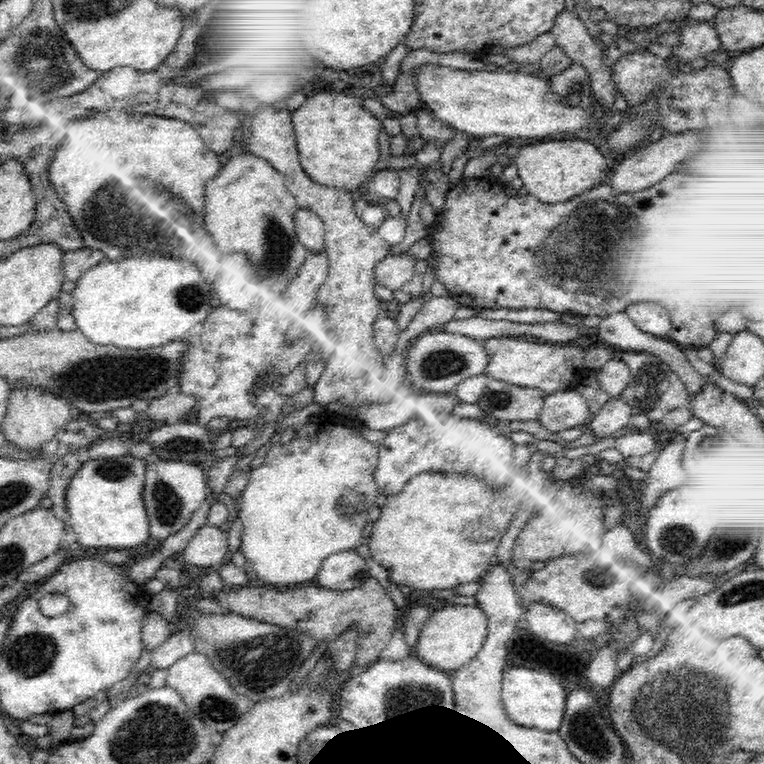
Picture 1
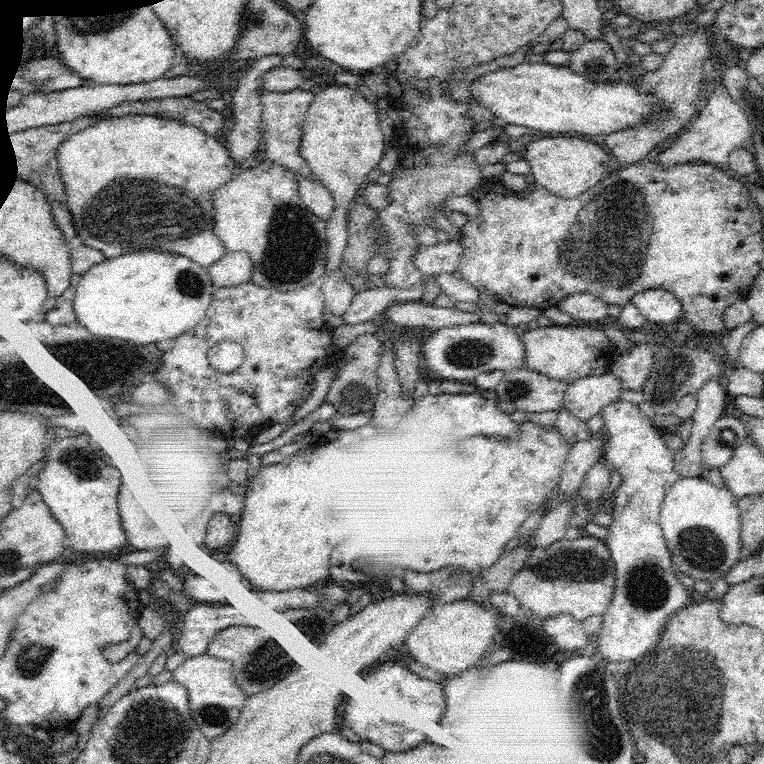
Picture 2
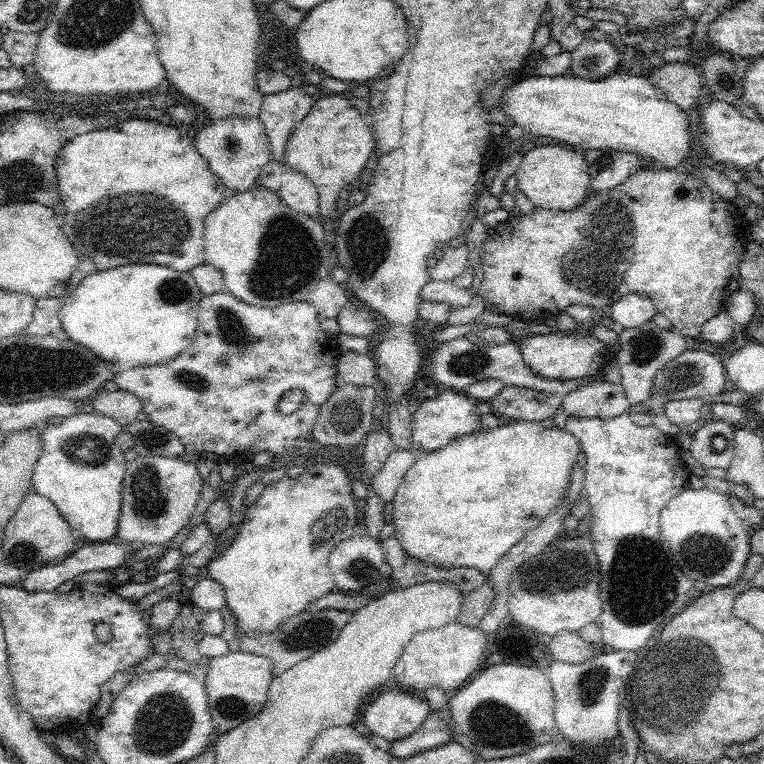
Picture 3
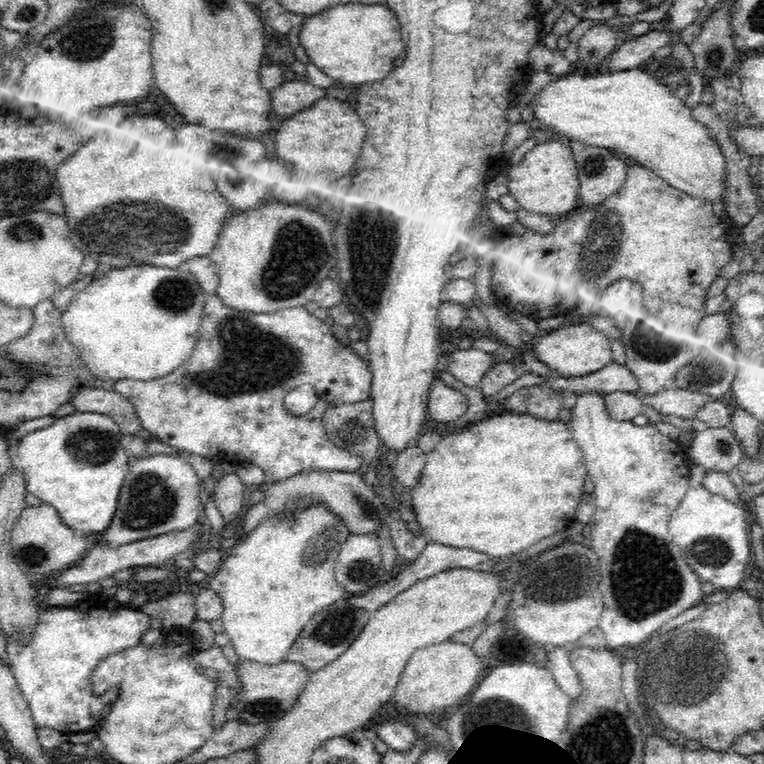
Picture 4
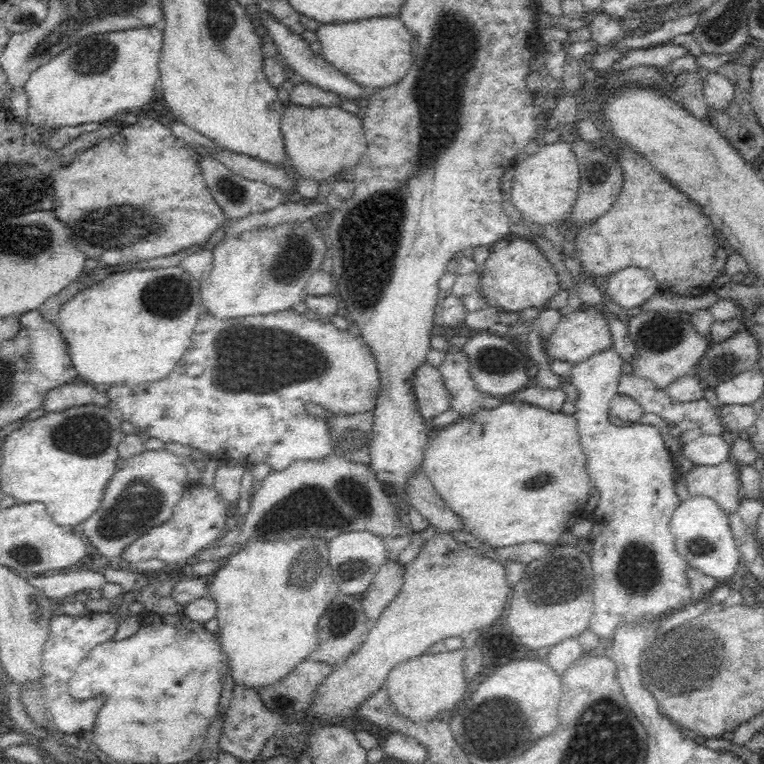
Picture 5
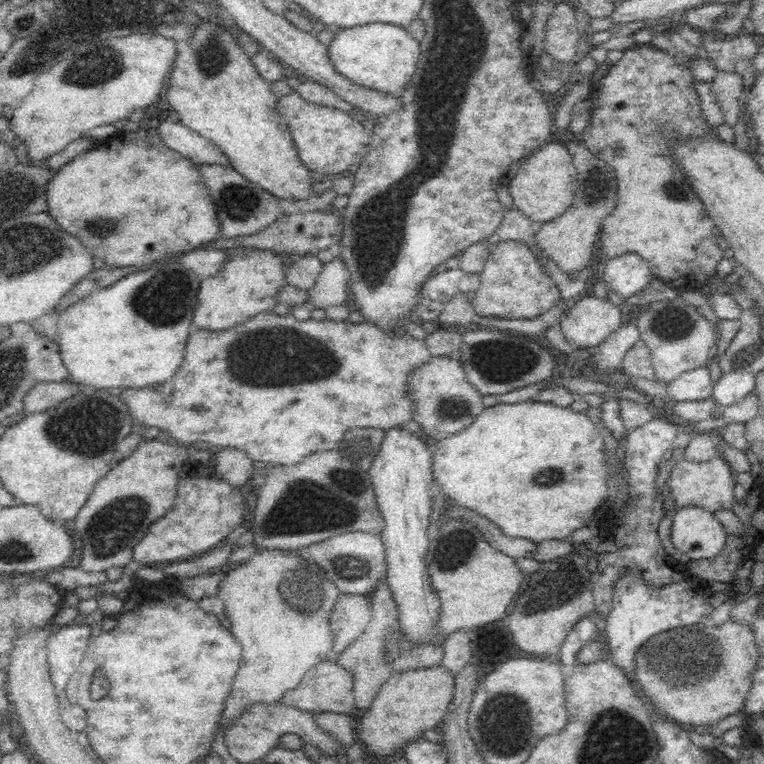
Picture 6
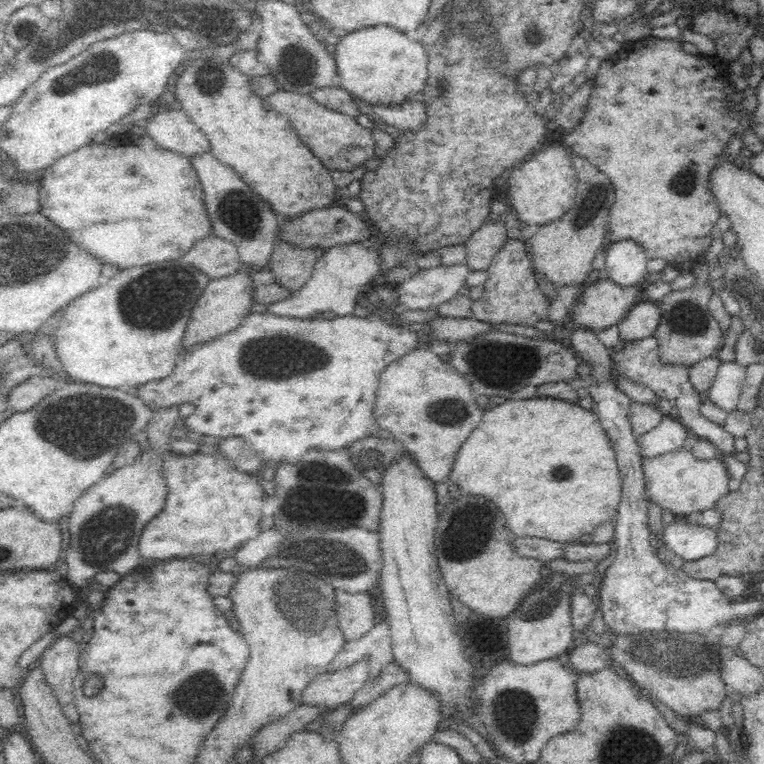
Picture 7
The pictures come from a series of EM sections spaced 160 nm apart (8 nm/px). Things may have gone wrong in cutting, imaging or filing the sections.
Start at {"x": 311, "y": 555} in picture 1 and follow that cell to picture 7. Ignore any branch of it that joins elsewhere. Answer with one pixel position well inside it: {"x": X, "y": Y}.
{"x": 288, "y": 616}

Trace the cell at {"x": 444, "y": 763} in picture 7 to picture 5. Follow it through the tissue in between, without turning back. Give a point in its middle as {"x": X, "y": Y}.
{"x": 404, "y": 750}

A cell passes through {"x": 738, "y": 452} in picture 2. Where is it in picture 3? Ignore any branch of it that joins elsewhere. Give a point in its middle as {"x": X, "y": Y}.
{"x": 749, "y": 466}

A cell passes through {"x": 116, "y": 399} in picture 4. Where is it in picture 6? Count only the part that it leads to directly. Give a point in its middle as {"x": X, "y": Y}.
{"x": 45, "y": 395}

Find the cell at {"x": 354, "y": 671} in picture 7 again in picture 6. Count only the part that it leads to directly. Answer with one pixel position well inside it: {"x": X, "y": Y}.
{"x": 327, "y": 688}

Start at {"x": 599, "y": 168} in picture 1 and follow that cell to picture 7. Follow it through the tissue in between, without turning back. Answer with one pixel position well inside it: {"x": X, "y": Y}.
{"x": 545, "y": 189}

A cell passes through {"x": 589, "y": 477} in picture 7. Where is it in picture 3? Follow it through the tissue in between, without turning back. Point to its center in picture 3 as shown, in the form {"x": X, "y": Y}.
{"x": 469, "y": 503}

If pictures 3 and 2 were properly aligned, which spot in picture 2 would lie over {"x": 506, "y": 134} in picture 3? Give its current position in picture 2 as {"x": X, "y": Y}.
{"x": 516, "y": 123}

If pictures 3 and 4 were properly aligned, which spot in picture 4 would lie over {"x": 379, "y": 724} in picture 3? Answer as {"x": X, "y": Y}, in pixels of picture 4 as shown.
{"x": 384, "y": 726}

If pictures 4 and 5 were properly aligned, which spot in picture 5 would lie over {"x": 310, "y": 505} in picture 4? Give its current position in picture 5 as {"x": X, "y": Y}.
{"x": 305, "y": 503}

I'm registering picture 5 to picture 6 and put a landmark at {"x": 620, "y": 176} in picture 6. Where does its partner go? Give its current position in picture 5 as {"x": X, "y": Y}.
{"x": 620, "y": 176}

